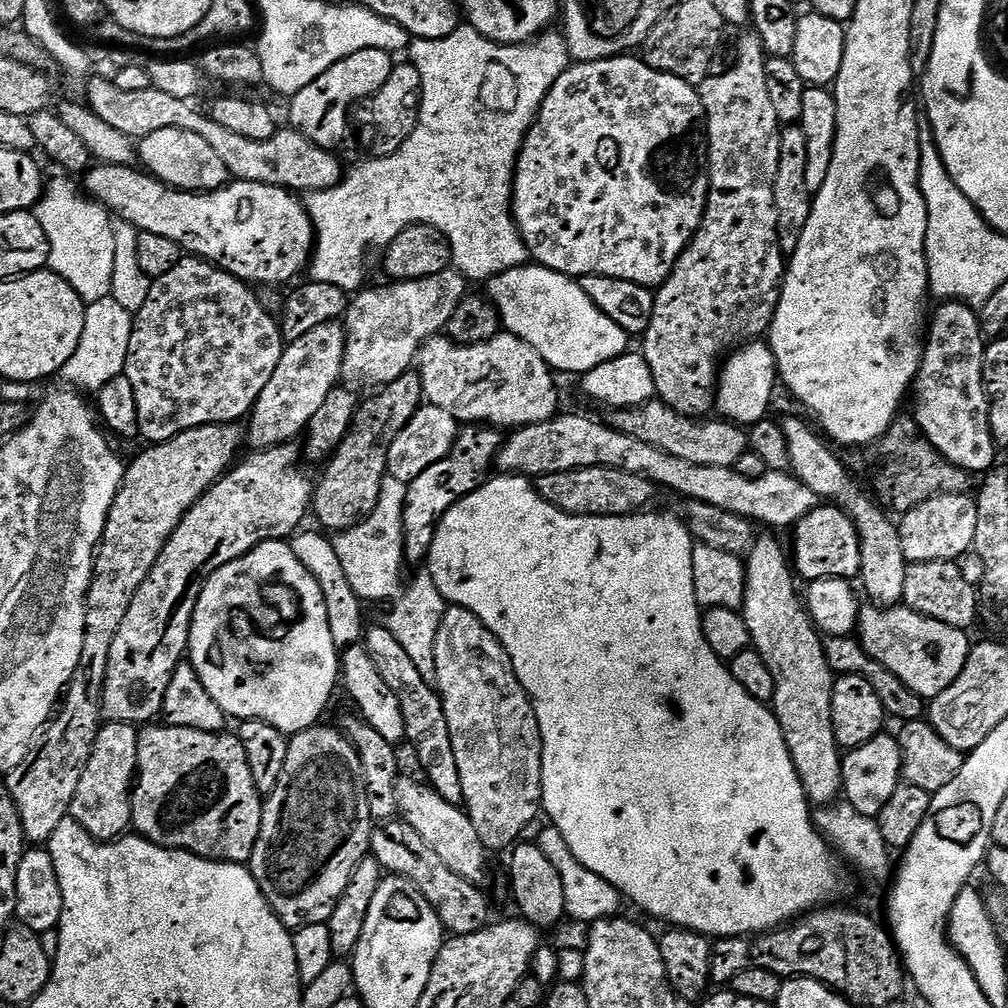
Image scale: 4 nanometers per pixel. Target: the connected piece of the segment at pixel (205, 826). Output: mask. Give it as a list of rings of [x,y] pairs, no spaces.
[[[152,722],[138,732],[132,828],[163,848],[192,852],[203,860],[247,865],[262,830],[264,800],[250,778],[239,735]]]

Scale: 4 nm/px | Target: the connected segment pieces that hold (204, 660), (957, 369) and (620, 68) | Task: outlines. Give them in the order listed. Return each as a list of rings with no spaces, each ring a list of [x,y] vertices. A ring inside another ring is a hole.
[[[288,540],[262,542],[209,576],[194,606],[187,655],[225,717],[270,722],[286,734],[305,732],[321,723],[320,715],[342,676],[342,656],[330,638],[324,595],[310,570],[298,562]]]
[[[946,300],[939,305],[936,313],[931,313],[926,324],[926,339],[920,353],[920,371],[910,389],[911,399],[916,399],[914,415],[916,424],[924,432],[924,437],[954,466],[965,468],[970,474],[987,474],[993,471],[998,445],[992,439],[990,418],[988,417],[988,395],[984,393],[984,350],[986,337],[980,329],[977,309],[960,300]]]
[[[625,54],[620,56],[602,58],[601,61],[586,62],[585,64],[573,63],[552,86],[546,94],[546,98],[540,104],[536,119],[532,121],[532,129],[524,136],[524,144],[520,147],[520,157],[516,159],[516,175],[512,178],[512,215],[516,218],[516,228],[520,231],[520,237],[524,245],[528,247],[528,255],[535,263],[549,268],[555,272],[561,272],[573,278],[582,276],[605,276],[606,278],[622,278],[626,282],[634,282],[643,288],[655,289],[664,283],[674,270],[680,255],[686,250],[686,246],[692,240],[692,235],[700,228],[704,217],[704,207],[708,201],[708,158],[706,155],[706,125],[704,122],[704,107],[700,101],[700,94],[695,84],[687,84],[682,78],[674,74],[666,74],[654,70],[639,55]]]

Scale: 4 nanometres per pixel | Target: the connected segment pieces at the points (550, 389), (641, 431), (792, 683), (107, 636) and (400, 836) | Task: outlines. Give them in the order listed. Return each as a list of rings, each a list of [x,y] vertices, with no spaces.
[[[501,331],[500,335],[490,338],[490,342],[477,344],[456,345],[447,335],[434,336],[420,347],[415,363],[418,365],[425,401],[438,406],[438,410],[446,410],[446,414],[450,414],[457,422],[515,430],[528,424],[546,422],[562,408],[553,369],[540,357],[538,350],[534,350],[534,346],[522,342],[522,338],[511,336],[509,332]]]
[[[653,398],[631,408],[622,408],[611,414],[613,416],[610,425],[614,430],[697,466],[735,469],[738,458],[750,451],[748,432],[741,425],[723,418],[712,420],[713,418],[682,416],[670,406],[663,404],[659,398]]]
[[[757,537],[746,553],[744,566],[744,606],[742,615],[746,622],[746,630],[750,630],[752,647],[770,666],[770,674],[774,674],[774,698],[770,701],[778,722],[782,726],[782,738],[786,742],[786,750],[790,750],[790,758],[794,762],[794,770],[813,805],[828,804],[842,792],[842,749],[834,738],[834,718],[832,717],[832,682],[834,673],[824,653],[824,640],[811,616],[805,601],[796,593],[797,577],[789,557],[780,549],[778,543],[770,538]]]
[[[236,422],[198,426],[180,432],[161,444],[145,447],[145,452],[138,453],[133,458],[132,464],[130,460],[125,467],[124,481],[121,482],[118,494],[114,498],[114,506],[110,506],[110,514],[106,518],[100,546],[94,557],[92,581],[86,598],[82,658],[78,658],[78,670],[72,676],[72,682],[66,689],[66,695],[58,711],[47,727],[41,731],[34,746],[29,748],[22,766],[18,766],[6,776],[12,801],[16,803],[20,815],[24,838],[29,845],[47,845],[54,830],[58,830],[58,822],[69,819],[72,799],[78,790],[82,770],[86,770],[86,762],[90,762],[96,735],[102,727],[102,693],[106,666],[110,662],[110,646],[114,646],[114,634],[118,634],[118,626],[122,626],[122,618],[126,618],[126,610],[130,610],[130,602],[134,602],[134,594],[138,594],[142,582],[146,582],[150,570],[154,570],[154,562],[158,562],[158,554],[162,554],[166,542],[172,537],[185,514],[225,472],[233,467],[237,459],[236,451],[239,450],[240,443],[243,445],[245,440],[245,429]]]
[[[393,818],[377,823],[372,829],[370,854],[385,873],[406,878],[424,895],[426,902],[430,902],[438,914],[445,933],[465,936],[488,927],[488,900],[480,893],[481,885],[471,884],[462,878],[462,874],[454,874],[454,870],[450,870],[450,866],[446,866],[446,862],[442,862],[442,858],[438,858],[430,846],[426,846],[418,830],[414,830],[414,826],[406,821]]]

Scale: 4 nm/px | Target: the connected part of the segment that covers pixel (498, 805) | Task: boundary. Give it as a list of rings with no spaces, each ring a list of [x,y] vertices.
[[[445,607],[444,617],[436,631],[434,666],[434,687],[440,693],[440,701],[446,710],[454,759],[458,762],[458,775],[462,777],[463,807],[470,822],[474,822],[474,830],[478,830],[478,838],[482,838],[485,849],[511,849],[519,841],[519,834],[526,823],[542,812],[542,738],[532,699],[518,682],[512,660],[496,635],[465,608]]]

